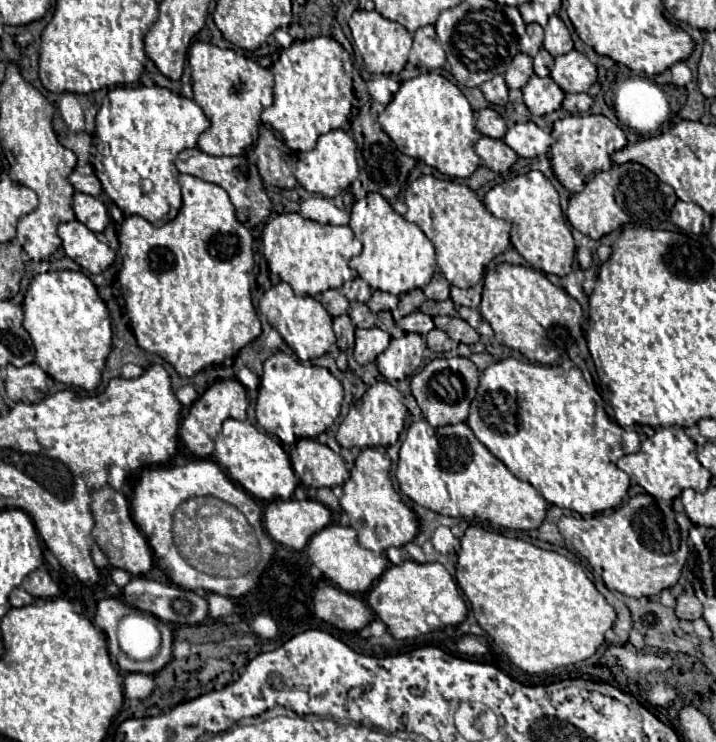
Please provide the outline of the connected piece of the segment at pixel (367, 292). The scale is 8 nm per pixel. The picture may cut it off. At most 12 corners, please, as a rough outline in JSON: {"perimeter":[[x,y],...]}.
{"perimeter":[[354,278],[346,282],[340,292],[348,300],[366,302],[372,288]]}

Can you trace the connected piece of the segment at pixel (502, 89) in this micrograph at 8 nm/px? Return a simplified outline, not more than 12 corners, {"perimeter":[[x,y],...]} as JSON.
{"perimeter":[[502,76],[484,82],[480,90],[496,106],[508,104]]}

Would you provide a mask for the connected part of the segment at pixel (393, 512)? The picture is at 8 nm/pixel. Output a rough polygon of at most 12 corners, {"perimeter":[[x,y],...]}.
{"perimeter":[[356,458],[340,506],[360,546],[412,542],[418,518],[394,490],[390,460]]}

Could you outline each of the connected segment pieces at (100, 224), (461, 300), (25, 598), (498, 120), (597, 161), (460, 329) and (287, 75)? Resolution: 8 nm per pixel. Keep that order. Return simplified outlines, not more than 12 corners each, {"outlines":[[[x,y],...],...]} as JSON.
{"outlines":[[[74,194],[74,214],[92,232],[108,224],[104,202]],[[450,288],[456,306],[480,306],[474,288]],[[24,588],[10,592],[12,606],[28,606],[34,598]],[[492,108],[478,112],[480,134],[502,138],[506,132],[502,116]],[[603,115],[554,124],[552,170],[570,192],[627,145]],[[458,316],[446,324],[454,342],[476,344],[478,332]],[[334,38],[294,40],[262,122],[292,150],[348,128],[351,55]]]}

